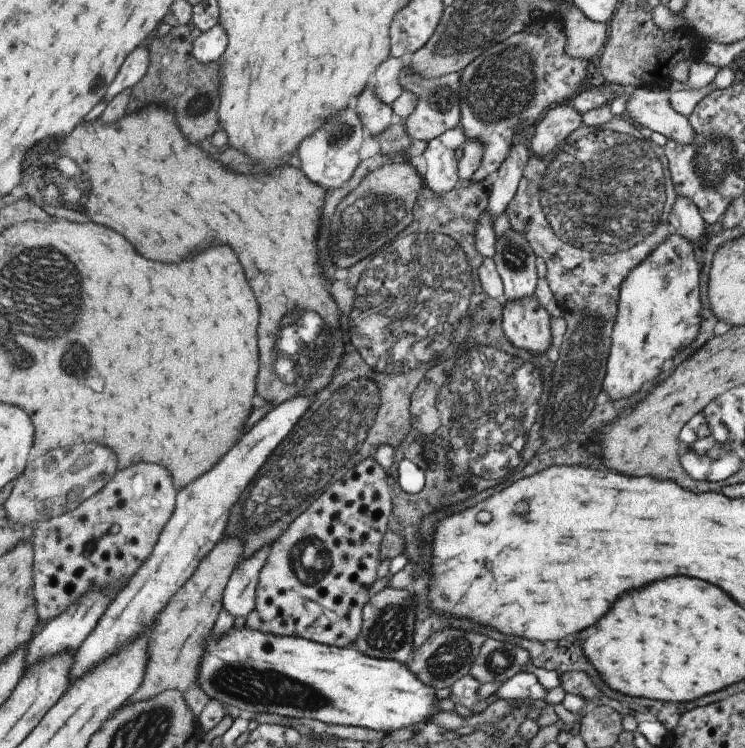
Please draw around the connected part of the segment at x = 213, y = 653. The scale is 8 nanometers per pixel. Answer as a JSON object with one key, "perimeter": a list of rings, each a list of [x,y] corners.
{"perimeter":[[[247,624],[243,628],[231,628],[227,634],[223,634],[221,638],[211,638],[209,640],[209,650],[205,654],[205,662],[201,664],[201,678],[199,678],[199,688],[203,692],[209,694],[211,700],[217,700],[219,704],[227,704],[233,706],[233,708],[239,708],[241,712],[249,712],[249,714],[279,714],[279,716],[285,716],[289,720],[319,720],[323,724],[335,724],[335,726],[355,726],[355,728],[367,728],[367,730],[375,730],[375,732],[395,732],[395,730],[405,730],[405,728],[421,728],[425,724],[429,724],[429,720],[439,714],[435,712],[435,706],[437,702],[437,696],[435,696],[435,688],[425,684],[407,664],[401,664],[397,660],[379,660],[379,658],[371,658],[367,654],[363,654],[361,650],[357,650],[355,646],[353,648],[337,648],[337,646],[325,646],[325,644],[319,644],[319,642],[311,642],[307,638],[297,638],[297,636],[275,636],[275,634],[267,634],[267,632],[261,632],[261,630],[251,630],[247,628]]]}

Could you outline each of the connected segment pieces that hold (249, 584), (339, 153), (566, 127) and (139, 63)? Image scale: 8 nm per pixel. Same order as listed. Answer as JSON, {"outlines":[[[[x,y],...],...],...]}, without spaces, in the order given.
{"outlines":[[[[265,546],[265,550],[259,550],[251,558],[243,558],[241,566],[237,566],[237,574],[229,580],[229,586],[225,588],[225,610],[233,614],[233,618],[249,618],[249,614],[257,608],[259,574],[267,564],[269,554],[271,546]]],[[[351,108],[343,110],[333,118],[329,118],[323,130],[317,130],[313,138],[305,138],[305,142],[301,142],[301,150],[297,150],[301,168],[309,176],[309,180],[313,180],[313,184],[327,188],[329,192],[341,190],[349,182],[353,172],[359,168],[359,164],[363,162],[361,148],[365,140],[367,140],[367,128],[361,122],[361,116],[357,114],[357,110],[351,110]]],[[[569,104],[547,110],[545,118],[541,118],[541,122],[537,122],[537,126],[531,130],[531,154],[537,154],[539,158],[553,154],[565,140],[571,140],[571,134],[575,134],[581,126],[583,116]]],[[[139,46],[131,56],[129,56],[129,62],[125,62],[121,74],[117,76],[117,82],[113,82],[113,86],[109,86],[109,94],[107,94],[107,100],[113,102],[113,98],[117,98],[119,94],[123,94],[125,90],[129,88],[135,88],[149,72],[149,66],[151,66],[151,46],[145,48],[145,46]]]]}

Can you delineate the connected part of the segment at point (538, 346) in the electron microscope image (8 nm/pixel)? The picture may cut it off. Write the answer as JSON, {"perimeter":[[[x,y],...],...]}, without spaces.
{"perimeter":[[[525,296],[517,302],[505,302],[505,318],[503,328],[509,336],[511,344],[529,350],[535,356],[545,356],[551,348],[551,334],[549,332],[549,312],[537,304],[535,296]]]}

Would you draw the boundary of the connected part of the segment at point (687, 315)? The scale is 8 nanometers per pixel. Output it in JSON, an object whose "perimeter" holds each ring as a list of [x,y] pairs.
{"perimeter":[[[673,234],[665,238],[645,262],[637,264],[619,286],[617,316],[615,322],[611,322],[613,332],[603,378],[603,390],[611,400],[637,392],[643,382],[657,376],[667,358],[693,342],[699,328],[699,308],[699,270],[693,258],[693,244]]]}

